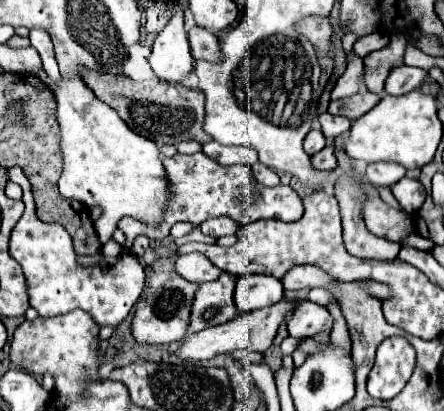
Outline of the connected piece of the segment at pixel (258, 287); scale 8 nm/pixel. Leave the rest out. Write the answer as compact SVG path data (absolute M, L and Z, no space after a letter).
M264 274L238 278L236 292L234 292L234 302L240 308L240 312L266 308L266 306L280 302L282 298L284 298L282 282L272 276L264 276Z

